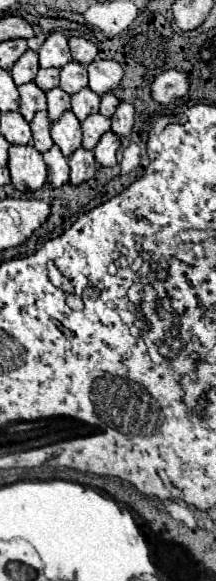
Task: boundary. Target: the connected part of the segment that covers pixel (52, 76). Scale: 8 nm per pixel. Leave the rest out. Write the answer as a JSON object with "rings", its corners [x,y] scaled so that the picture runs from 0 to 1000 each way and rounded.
{"rings":[[[227,115],[227,119],[181,119],[171,133],[162,133],[162,143],[199,153],[199,157],[227,157],[245,150],[273,146],[273,119],[264,115]]]}

